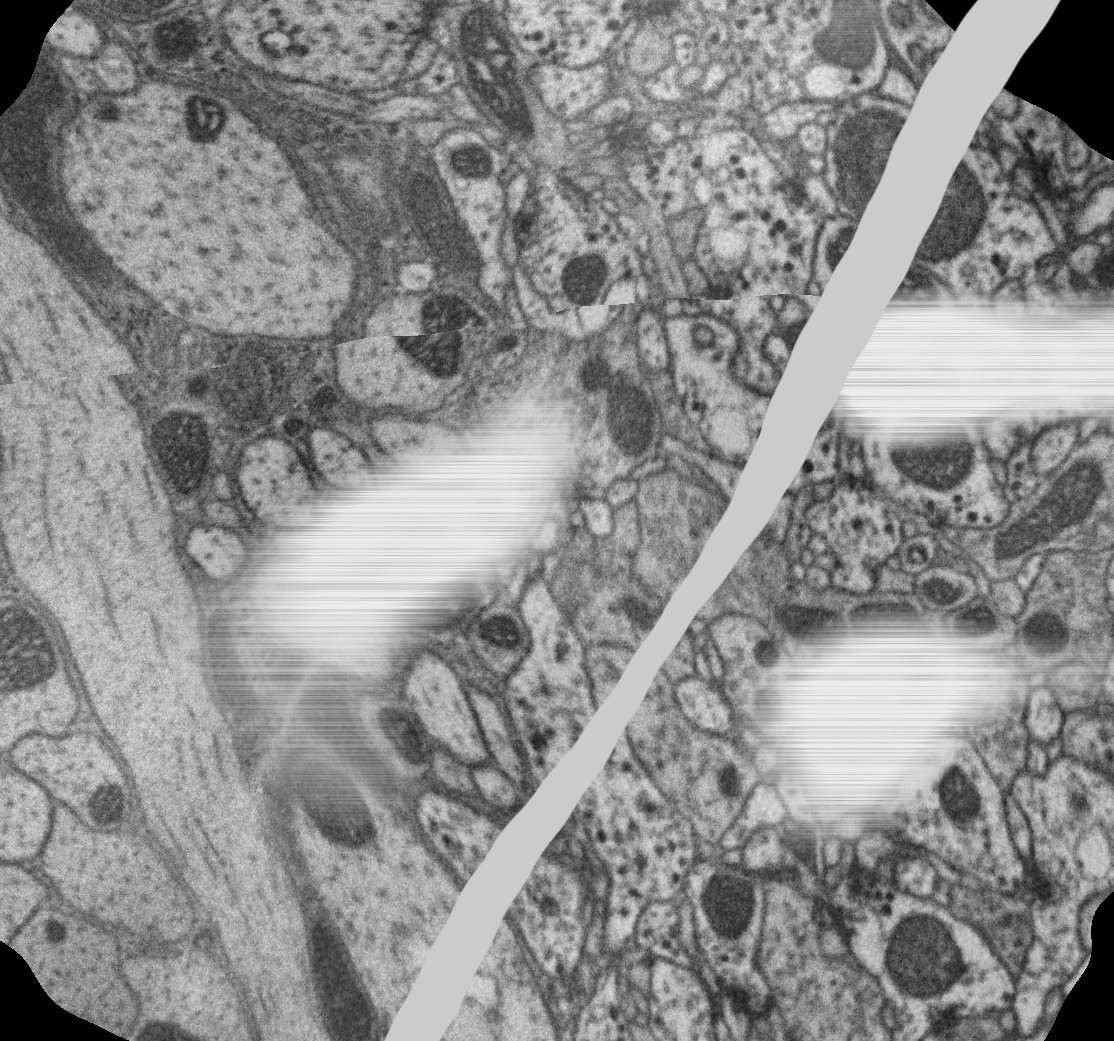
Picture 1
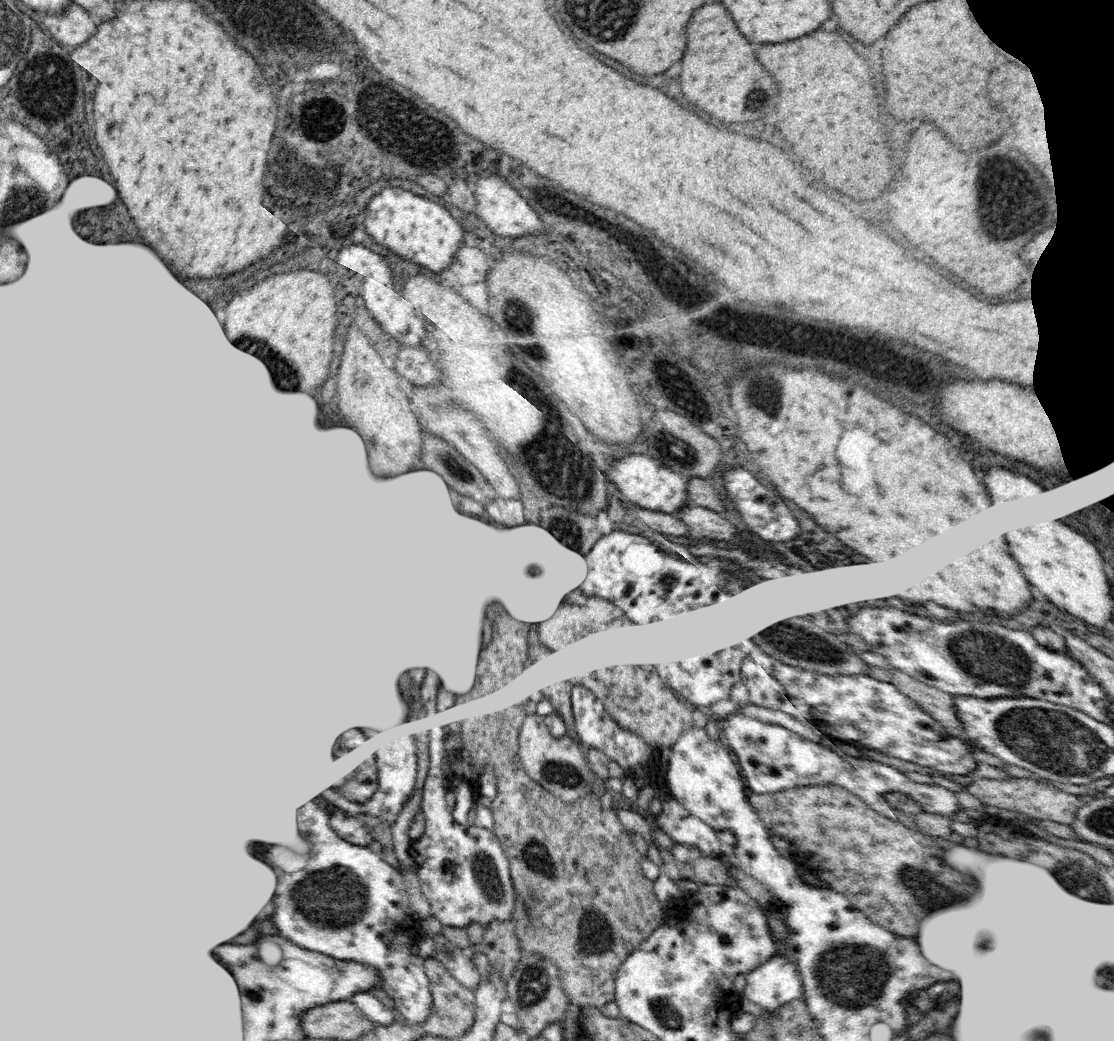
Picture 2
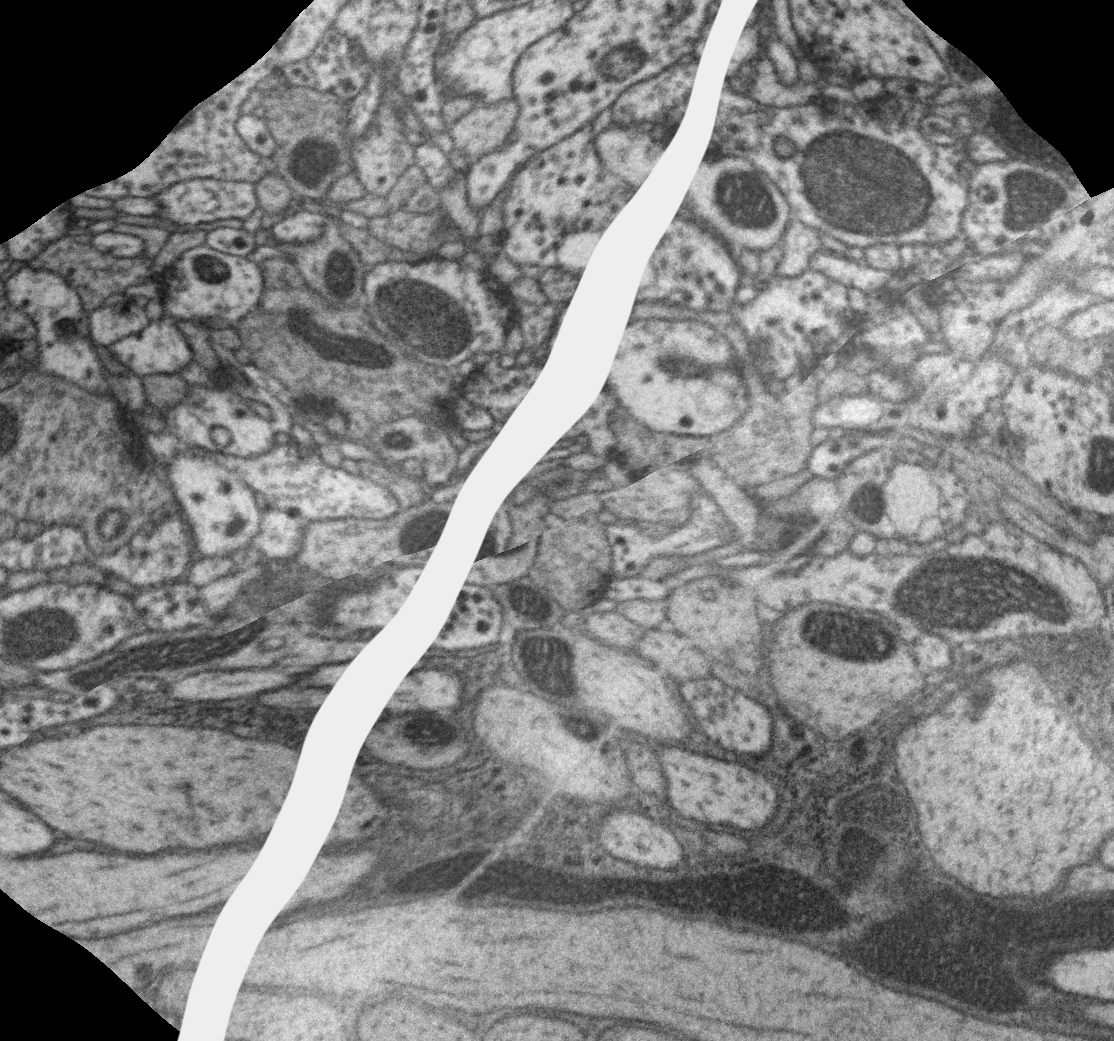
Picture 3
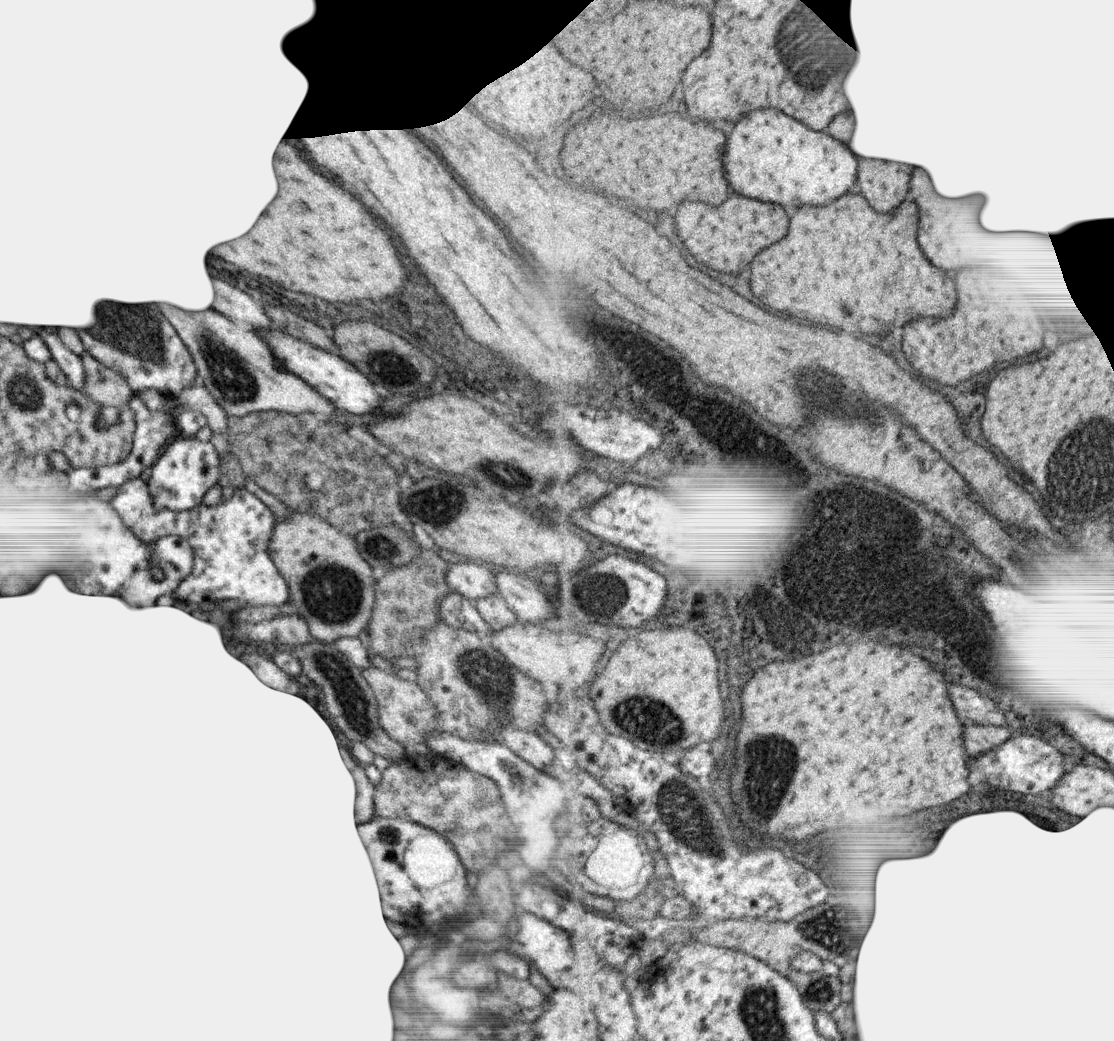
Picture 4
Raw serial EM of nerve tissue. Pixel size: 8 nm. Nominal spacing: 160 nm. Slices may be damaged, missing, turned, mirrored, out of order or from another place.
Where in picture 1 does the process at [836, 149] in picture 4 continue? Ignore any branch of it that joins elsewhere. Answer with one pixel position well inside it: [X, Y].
[0, 811]

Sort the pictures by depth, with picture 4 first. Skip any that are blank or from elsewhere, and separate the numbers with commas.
4, 3, 2, 1

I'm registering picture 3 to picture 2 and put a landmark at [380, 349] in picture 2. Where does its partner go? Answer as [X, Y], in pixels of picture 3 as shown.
[738, 684]

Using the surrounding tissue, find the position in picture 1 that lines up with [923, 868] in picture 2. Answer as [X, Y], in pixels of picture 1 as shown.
[818, 1019]

